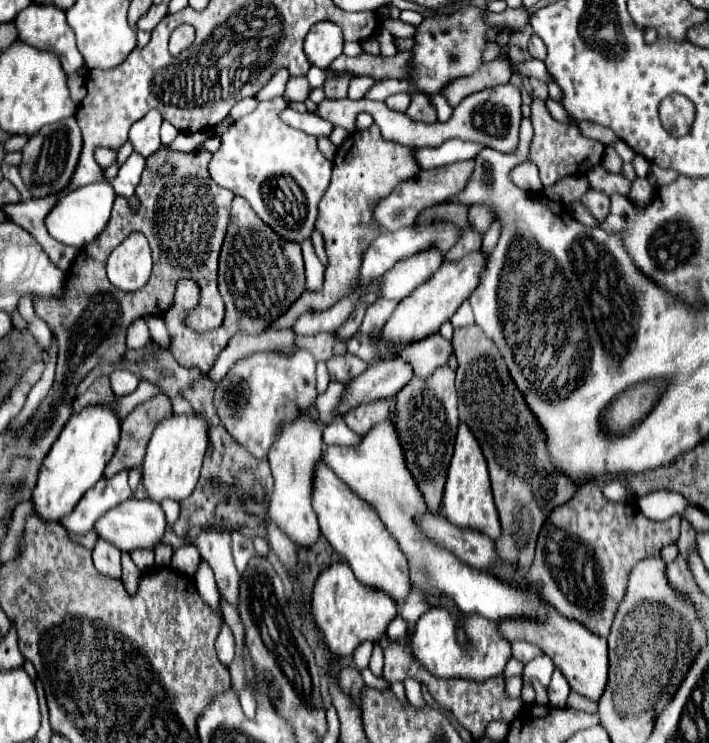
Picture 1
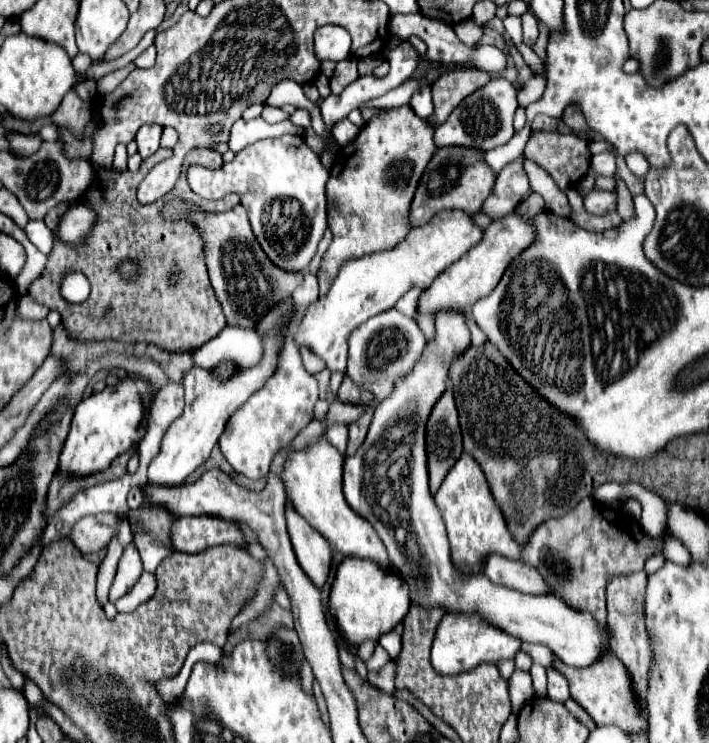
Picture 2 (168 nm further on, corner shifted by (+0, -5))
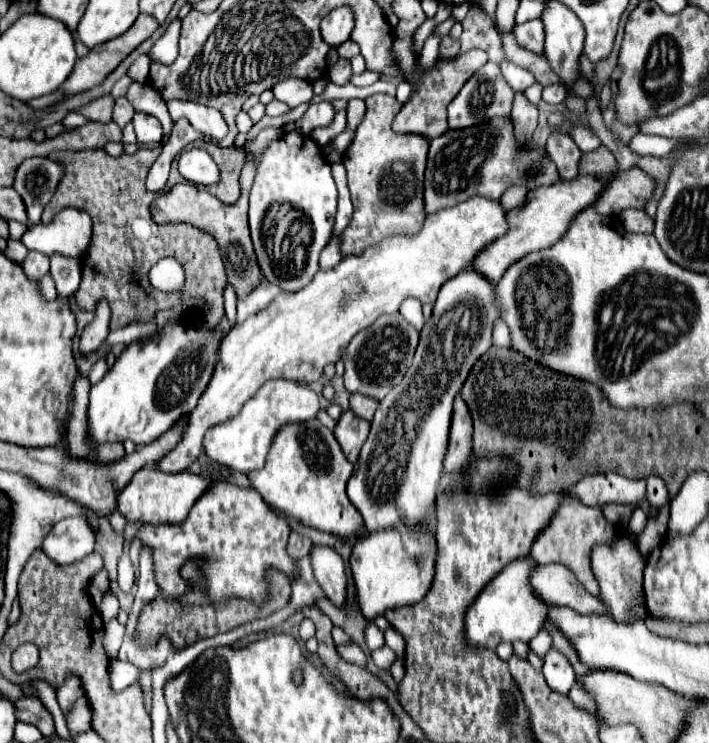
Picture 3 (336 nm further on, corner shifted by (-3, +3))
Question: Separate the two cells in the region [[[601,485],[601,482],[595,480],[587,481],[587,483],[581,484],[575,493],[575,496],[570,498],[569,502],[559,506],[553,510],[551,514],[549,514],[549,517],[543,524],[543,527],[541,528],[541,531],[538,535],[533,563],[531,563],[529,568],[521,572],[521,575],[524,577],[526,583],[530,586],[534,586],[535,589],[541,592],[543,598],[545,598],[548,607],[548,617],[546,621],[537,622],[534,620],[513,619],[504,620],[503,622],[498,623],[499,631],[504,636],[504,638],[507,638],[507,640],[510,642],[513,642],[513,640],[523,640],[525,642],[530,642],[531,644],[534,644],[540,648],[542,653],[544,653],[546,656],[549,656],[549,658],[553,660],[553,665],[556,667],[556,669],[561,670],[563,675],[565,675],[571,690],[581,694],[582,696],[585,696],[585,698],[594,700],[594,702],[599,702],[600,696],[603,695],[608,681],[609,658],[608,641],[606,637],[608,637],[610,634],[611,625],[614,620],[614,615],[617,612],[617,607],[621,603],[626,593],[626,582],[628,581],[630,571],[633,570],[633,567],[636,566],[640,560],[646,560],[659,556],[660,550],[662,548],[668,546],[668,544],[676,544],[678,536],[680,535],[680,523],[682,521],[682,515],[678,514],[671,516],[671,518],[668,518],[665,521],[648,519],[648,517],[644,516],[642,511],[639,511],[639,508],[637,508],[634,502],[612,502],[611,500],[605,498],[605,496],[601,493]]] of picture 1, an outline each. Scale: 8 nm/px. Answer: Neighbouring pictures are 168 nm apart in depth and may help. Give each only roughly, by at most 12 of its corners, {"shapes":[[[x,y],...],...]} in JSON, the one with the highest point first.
{"shapes":[[[581,484],[538,535],[528,585],[606,638],[640,560],[682,515],[648,519]],[[547,604],[546,621],[498,623],[534,644],[572,691],[599,702],[608,641]]]}

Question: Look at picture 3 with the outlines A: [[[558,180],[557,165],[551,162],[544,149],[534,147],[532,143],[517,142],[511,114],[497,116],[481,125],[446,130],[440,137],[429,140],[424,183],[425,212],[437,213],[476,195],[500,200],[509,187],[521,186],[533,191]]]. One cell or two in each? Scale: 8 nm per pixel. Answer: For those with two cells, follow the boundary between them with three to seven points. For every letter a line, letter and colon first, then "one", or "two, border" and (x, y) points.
A: one

